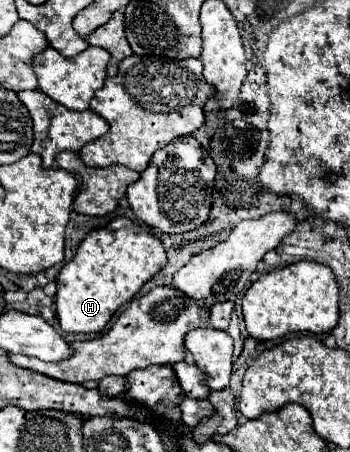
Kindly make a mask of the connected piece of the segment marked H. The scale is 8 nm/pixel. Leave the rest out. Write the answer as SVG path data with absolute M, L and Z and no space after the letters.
M116 217L109 225L93 229L77 247L75 257L57 275L57 319L67 333L99 333L115 311L167 263L163 243L127 217Z

